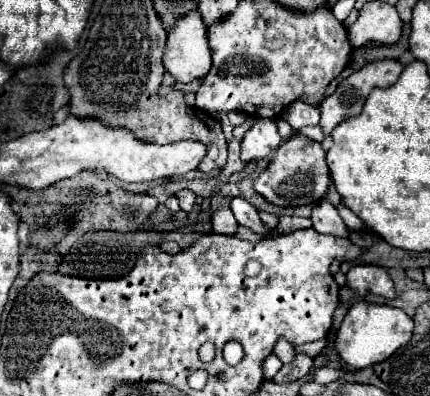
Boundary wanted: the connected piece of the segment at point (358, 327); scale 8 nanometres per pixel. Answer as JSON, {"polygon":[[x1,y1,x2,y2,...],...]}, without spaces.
{"polygon":[[342,287,340,297,344,303,350,303,350,309,338,329,338,337,336,337,336,351,342,357,342,361,346,365,350,365,352,369,364,369,376,363,386,361,398,347,406,345,412,337,412,329,414,329,414,321,396,307,388,307,388,305,374,305,374,303,364,303,352,289]]}

